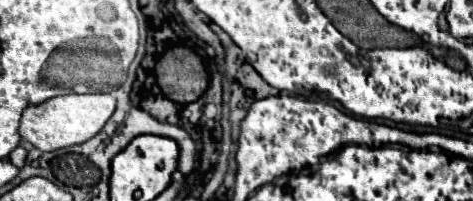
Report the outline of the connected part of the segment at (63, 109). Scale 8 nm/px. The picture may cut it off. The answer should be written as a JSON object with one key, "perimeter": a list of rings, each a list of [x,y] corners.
{"perimeter":[[[83,94],[83,96],[55,96],[49,98],[47,102],[41,102],[39,106],[27,106],[21,114],[21,124],[19,124],[19,134],[27,142],[31,142],[35,148],[53,152],[59,148],[83,144],[95,134],[101,132],[105,122],[111,118],[115,112],[115,96],[113,94]]]}

